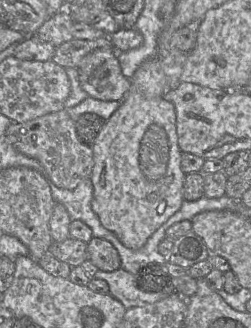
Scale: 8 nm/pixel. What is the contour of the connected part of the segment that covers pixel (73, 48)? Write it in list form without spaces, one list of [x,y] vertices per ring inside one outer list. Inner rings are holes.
[[[108,36],[95,40],[73,38],[56,47],[52,60],[64,68],[77,68],[82,59],[91,51],[112,47]]]

